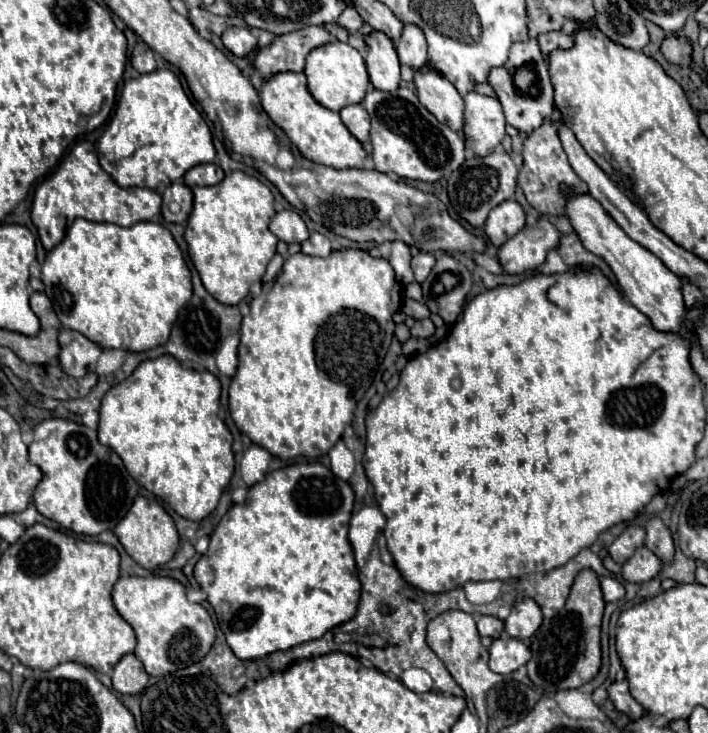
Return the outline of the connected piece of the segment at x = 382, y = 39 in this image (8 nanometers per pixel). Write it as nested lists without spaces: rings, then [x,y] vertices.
[[[371,30],[361,36],[365,42],[365,64],[371,78],[371,84],[377,90],[395,90],[401,82],[399,78],[399,58],[397,50],[389,36],[383,36],[379,30]]]

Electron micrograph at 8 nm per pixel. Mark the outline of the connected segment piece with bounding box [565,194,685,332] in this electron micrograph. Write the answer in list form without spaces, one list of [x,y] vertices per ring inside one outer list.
[[[591,194],[571,196],[571,200],[567,200],[565,216],[571,220],[571,226],[575,228],[575,232],[579,232],[579,240],[583,242],[583,246],[589,252],[601,256],[611,266],[625,298],[637,310],[649,316],[649,320],[653,322],[657,330],[685,332],[683,328],[683,312],[685,312],[683,306],[685,304],[683,304],[683,294],[679,292],[679,278],[655,254],[651,254],[641,244],[633,242],[615,224],[615,220],[611,220],[611,216],[603,212],[603,206]]]

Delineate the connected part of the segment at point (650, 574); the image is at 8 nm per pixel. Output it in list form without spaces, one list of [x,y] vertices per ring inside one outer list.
[[[641,546],[621,568],[621,576],[627,582],[649,582],[653,580],[661,570],[661,562],[659,558],[645,546]]]

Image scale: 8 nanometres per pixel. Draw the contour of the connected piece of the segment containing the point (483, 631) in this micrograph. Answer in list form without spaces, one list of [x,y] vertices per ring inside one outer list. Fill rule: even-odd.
[[[477,616],[477,628],[481,636],[499,638],[503,634],[503,622],[495,616]]]

